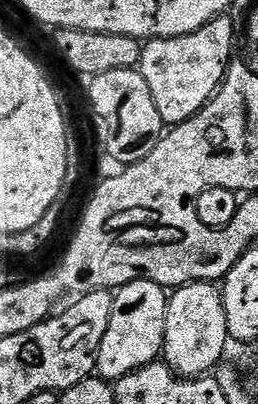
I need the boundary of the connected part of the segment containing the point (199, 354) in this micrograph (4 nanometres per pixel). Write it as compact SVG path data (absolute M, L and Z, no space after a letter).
M216 283L185 284L168 297L165 319L164 363L178 376L200 378L222 363L225 344L230 343L221 289Z

